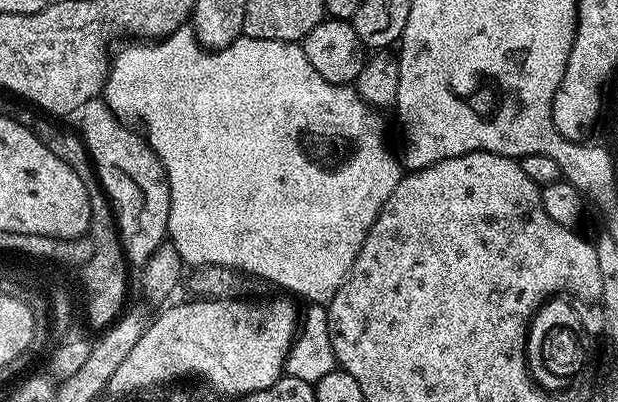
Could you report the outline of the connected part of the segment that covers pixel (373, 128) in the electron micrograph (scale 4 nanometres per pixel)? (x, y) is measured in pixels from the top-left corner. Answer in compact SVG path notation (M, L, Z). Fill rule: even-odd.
M191 25L181 26L172 35L167 35L163 39L128 43L131 43L128 47L114 52L101 99L121 122L128 125L143 123L142 134L155 156L161 161L163 173L167 176L167 184L171 190L171 212L167 226L169 243L175 247L184 264L192 268L228 267L247 277L256 275L257 278L280 287L283 290L280 292L296 300L307 299L308 304L330 303L337 289L347 280L349 269L363 244L364 234L375 224L385 201L389 201L393 189L397 189L400 179L405 174L400 156L391 155L391 147L387 144L382 121L371 116L374 115L372 108L363 102L363 98L355 92L354 86L325 81L325 77L321 77L321 73L317 73L317 69L309 65L309 57L305 57L299 43L242 37L233 41L231 47L210 51L199 43L195 29ZM303 127L315 127L315 131L339 131L339 135L354 136L359 152L352 156L351 163L344 164L339 171L319 171L319 167L315 167L315 163L307 163L307 159L303 159L303 151L299 151L299 131L303 131Z

